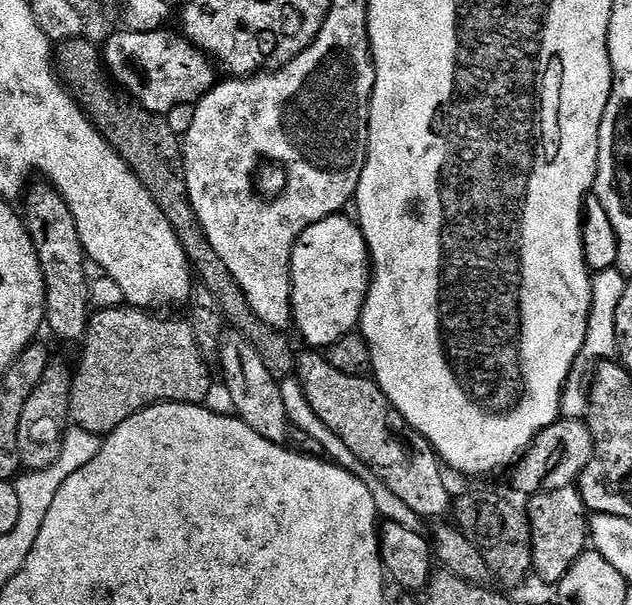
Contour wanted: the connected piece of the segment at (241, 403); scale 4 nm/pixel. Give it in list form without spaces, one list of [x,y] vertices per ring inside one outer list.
[[[230,331],[225,334],[220,345],[219,361],[224,373],[222,381],[230,391],[237,418],[246,421],[250,429],[265,439],[284,443],[288,431],[290,432],[290,424],[286,405],[283,404],[281,382],[266,368],[266,363],[262,361],[258,351],[241,334]]]

